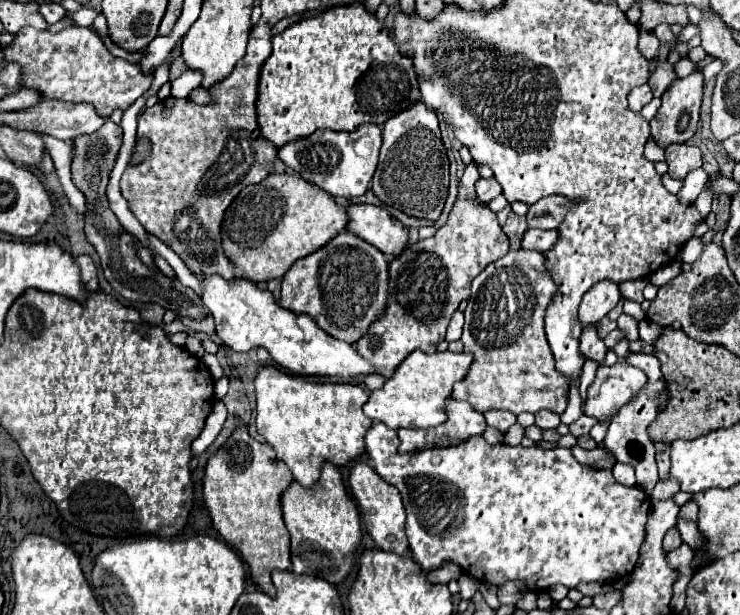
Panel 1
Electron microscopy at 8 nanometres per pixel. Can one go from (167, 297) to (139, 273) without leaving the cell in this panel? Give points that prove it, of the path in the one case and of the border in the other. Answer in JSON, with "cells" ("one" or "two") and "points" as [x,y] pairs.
{"cells":"one","points":[[150,286]]}

